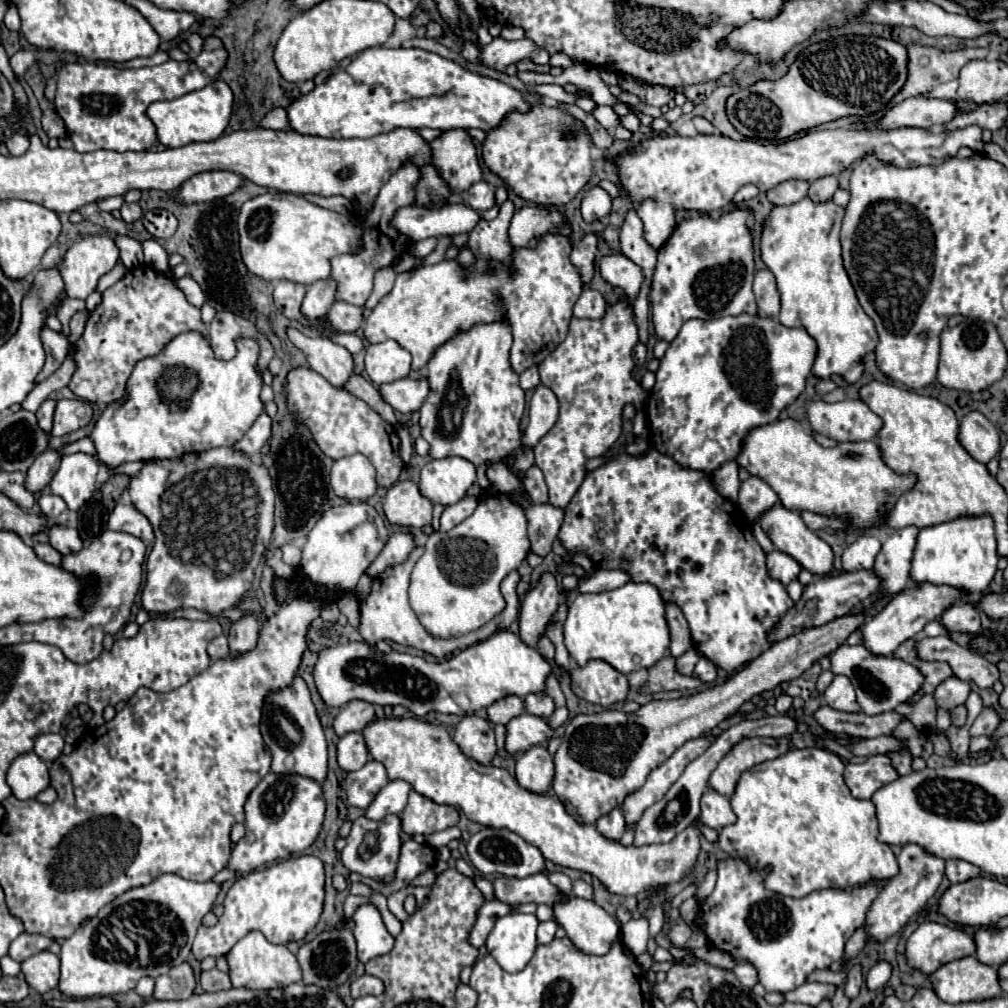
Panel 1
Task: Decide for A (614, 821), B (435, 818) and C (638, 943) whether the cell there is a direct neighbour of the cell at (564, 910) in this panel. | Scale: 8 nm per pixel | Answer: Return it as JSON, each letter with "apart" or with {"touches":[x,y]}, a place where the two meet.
{"A":"apart","B":"apart","C":{"touches":[619,933]}}

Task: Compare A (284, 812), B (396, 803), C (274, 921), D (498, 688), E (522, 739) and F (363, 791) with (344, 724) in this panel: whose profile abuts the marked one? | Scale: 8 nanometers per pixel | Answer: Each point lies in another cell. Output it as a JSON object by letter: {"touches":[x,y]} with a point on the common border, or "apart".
{"A":"apart","B":"apart","C":"apart","D":{"touches":[358,697]},"E":"apart","F":"apart"}

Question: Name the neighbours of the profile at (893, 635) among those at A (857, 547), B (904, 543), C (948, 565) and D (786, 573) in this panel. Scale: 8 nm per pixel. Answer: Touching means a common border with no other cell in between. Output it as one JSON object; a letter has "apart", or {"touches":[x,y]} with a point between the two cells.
{"A":"apart","B":{"touches":[899,592]},"C":{"touches":[939,585]},"D":"apart"}

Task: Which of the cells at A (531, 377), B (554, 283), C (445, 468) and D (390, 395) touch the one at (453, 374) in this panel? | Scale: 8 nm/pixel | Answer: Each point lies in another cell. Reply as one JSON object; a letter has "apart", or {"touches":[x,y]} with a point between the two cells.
{"A":{"touches":[520,385]},"B":{"touches":[474,326]},"C":{"touches":[455,456]},"D":{"touches":[428,393]}}

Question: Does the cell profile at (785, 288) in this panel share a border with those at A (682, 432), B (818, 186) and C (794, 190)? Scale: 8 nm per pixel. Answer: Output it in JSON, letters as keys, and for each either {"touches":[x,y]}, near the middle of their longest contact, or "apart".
{"A":{"touches":[808,334]},"B":{"touches":[817,202]},"C":{"touches":[790,204]}}

